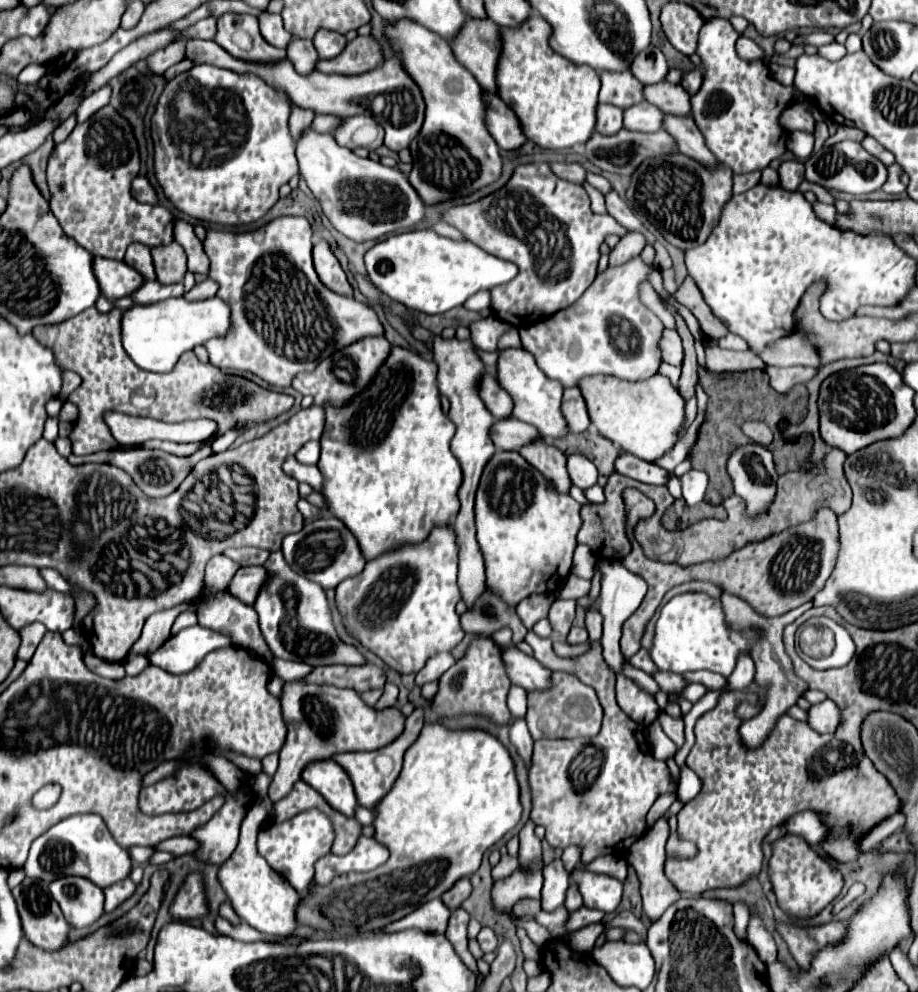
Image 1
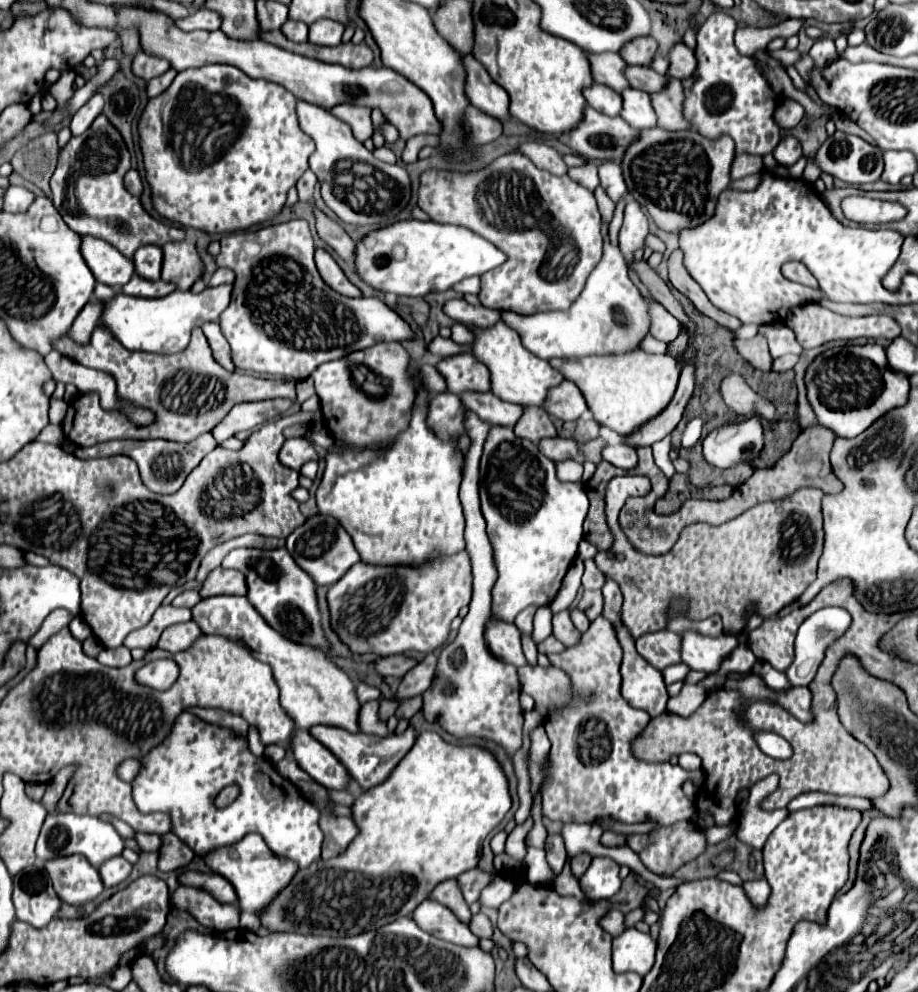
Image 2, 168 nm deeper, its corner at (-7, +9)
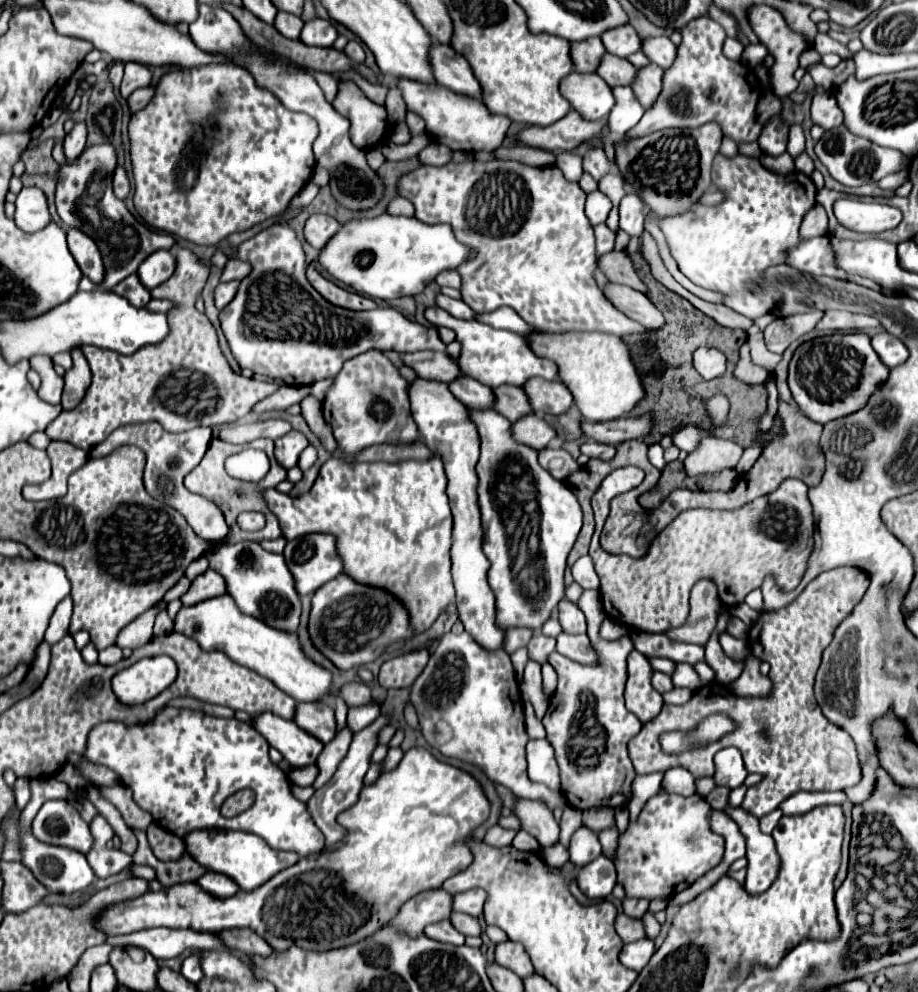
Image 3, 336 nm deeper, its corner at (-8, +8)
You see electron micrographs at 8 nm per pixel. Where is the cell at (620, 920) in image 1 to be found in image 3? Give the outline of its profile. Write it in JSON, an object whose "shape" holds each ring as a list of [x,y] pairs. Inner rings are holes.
{"shape":[[[556,844],[554,848],[542,848],[542,852],[546,852],[546,860],[554,868],[562,868],[568,862],[568,850],[562,844]]]}

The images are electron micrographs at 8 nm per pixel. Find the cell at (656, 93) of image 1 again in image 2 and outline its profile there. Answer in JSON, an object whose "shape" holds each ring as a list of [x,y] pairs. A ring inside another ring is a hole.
{"shape":[[[629,65],[625,69],[625,77],[629,79],[629,85],[633,89],[641,89],[641,91],[647,91],[647,93],[655,93],[655,91],[661,91],[665,87],[665,77],[655,73],[651,67]]]}

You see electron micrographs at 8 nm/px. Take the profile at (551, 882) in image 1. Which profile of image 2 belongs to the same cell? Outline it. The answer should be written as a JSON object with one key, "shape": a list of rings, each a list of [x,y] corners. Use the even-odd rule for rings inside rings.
{"shape":[[[549,833],[547,841],[545,841],[545,851],[547,851],[547,861],[549,861],[551,869],[555,871],[555,875],[559,875],[565,861],[567,861],[567,851],[565,851],[565,845],[563,845],[563,837],[559,833]]]}

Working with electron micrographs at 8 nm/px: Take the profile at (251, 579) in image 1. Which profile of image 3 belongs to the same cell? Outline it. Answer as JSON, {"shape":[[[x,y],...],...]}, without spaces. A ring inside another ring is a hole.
{"shape":[[[208,570],[192,582],[186,596],[182,596],[182,604],[184,606],[194,606],[198,602],[204,602],[204,600],[214,598],[214,596],[222,596],[222,594],[226,594],[224,578],[218,572]]]}

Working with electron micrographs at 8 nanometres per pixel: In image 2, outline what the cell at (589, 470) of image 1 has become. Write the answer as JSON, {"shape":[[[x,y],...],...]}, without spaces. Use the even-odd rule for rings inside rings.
{"shape":[[[557,437],[557,439],[541,439],[541,443],[537,443],[539,451],[553,459],[553,461],[563,461],[563,459],[579,459],[579,449],[577,449],[577,443],[573,439],[563,439],[563,437]]]}

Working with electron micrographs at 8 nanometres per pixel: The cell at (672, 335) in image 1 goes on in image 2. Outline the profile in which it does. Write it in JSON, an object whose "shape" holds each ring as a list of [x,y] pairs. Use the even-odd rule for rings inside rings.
{"shape":[[[643,297],[645,303],[649,305],[649,315],[651,315],[651,327],[649,327],[649,333],[653,337],[657,337],[659,341],[665,341],[665,343],[671,343],[679,331],[681,331],[681,323],[669,313],[665,311],[665,307],[657,305],[653,299],[649,297]]]}

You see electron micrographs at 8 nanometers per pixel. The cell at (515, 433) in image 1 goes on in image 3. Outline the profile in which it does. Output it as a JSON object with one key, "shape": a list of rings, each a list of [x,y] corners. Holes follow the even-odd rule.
{"shape":[[[460,376],[450,384],[450,392],[470,410],[490,410],[496,404],[496,396],[484,384],[470,376]]]}

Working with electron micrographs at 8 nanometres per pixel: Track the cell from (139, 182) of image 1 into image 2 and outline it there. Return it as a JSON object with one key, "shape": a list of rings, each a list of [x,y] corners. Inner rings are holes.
{"shape":[[[129,169],[125,173],[125,189],[131,193],[131,195],[141,195],[143,191],[143,183],[141,183],[141,177],[135,169]]]}

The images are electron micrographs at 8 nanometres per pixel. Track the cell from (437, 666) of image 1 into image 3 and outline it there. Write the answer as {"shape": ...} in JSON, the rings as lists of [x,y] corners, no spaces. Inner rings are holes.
{"shape":[[[380,714],[370,726],[366,726],[366,728],[360,730],[360,732],[356,732],[354,738],[352,738],[348,756],[340,762],[340,766],[338,766],[338,770],[334,772],[334,776],[330,778],[330,782],[326,782],[320,790],[316,790],[316,794],[314,794],[314,796],[310,798],[310,802],[308,802],[308,808],[310,808],[310,814],[312,814],[314,822],[316,822],[316,826],[318,826],[318,828],[322,830],[322,834],[326,836],[326,848],[332,848],[332,846],[336,846],[338,842],[342,842],[342,840],[346,838],[346,828],[338,824],[336,816],[338,816],[342,810],[350,808],[350,806],[358,800],[358,794],[360,794],[360,790],[362,790],[362,786],[364,786],[364,784],[362,784],[364,774],[366,774],[368,768],[370,768],[372,752],[374,752],[374,748],[378,746],[378,734],[380,734],[380,730],[382,730],[384,726],[388,726],[388,722],[390,722],[388,714]]]}

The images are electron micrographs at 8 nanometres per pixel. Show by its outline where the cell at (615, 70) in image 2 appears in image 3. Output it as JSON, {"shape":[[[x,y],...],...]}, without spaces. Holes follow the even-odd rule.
{"shape":[[[594,38],[594,40],[584,40],[580,44],[572,44],[570,54],[574,60],[574,72],[592,74],[598,70],[602,56],[606,54],[606,48],[600,38]]]}

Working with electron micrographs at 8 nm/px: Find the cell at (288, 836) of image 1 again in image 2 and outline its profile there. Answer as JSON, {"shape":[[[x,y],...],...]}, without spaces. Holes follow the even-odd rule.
{"shape":[[[185,711],[177,717],[173,731],[163,739],[163,743],[153,747],[149,755],[143,755],[139,763],[141,763],[141,769],[131,783],[133,801],[137,809],[141,809],[141,813],[155,813],[155,811],[167,813],[171,817],[173,833],[183,843],[187,843],[195,851],[195,855],[201,857],[211,849],[233,845],[247,833],[259,833],[275,855],[293,859],[301,869],[305,869],[307,865],[311,865],[315,859],[321,857],[323,833],[317,823],[321,815],[319,809],[299,793],[297,785],[293,785],[289,779],[283,779],[275,771],[269,759],[255,757],[249,751],[247,739],[241,739],[241,735],[233,735],[231,731],[225,731],[225,727],[205,723],[203,719]],[[231,784],[241,787],[241,795],[229,807],[217,809],[213,803],[215,797],[223,788]]]}

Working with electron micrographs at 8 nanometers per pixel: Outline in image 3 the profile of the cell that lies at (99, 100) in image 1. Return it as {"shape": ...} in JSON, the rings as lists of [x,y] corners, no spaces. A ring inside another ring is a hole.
{"shape":[[[76,122],[74,128],[66,134],[66,138],[64,138],[64,154],[66,154],[68,160],[76,158],[84,150],[86,134],[88,134],[86,122]]]}

